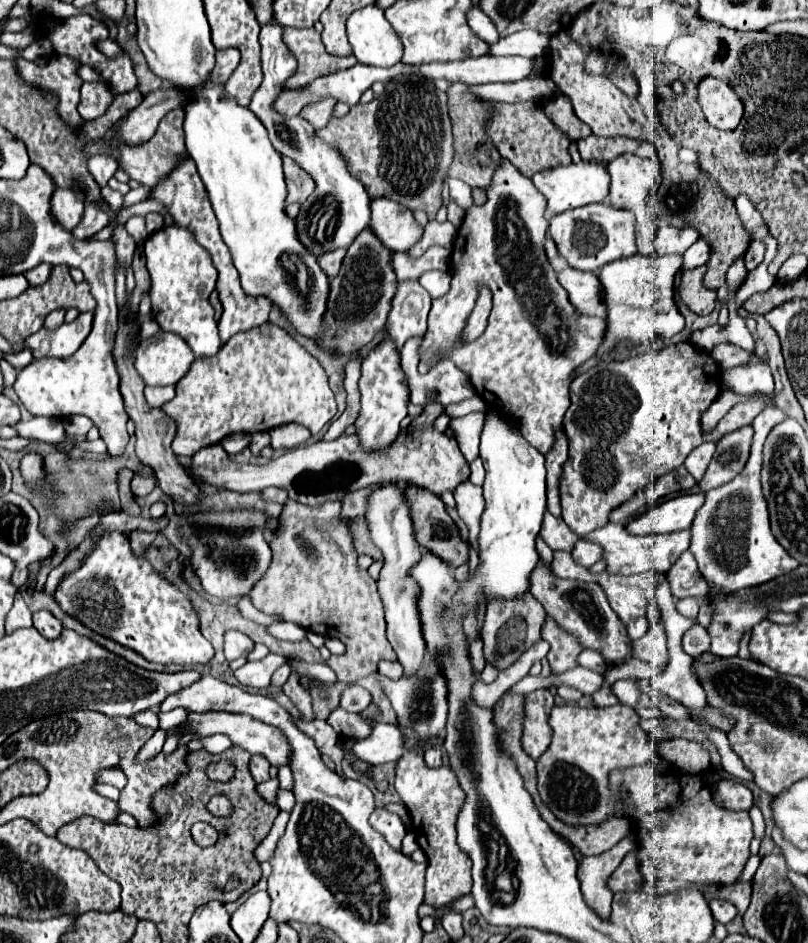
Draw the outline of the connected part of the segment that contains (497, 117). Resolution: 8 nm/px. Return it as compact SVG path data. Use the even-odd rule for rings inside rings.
M486 100L485 104L491 108L491 120L487 126L489 136L493 138L501 156L507 158L523 176L531 178L541 170L565 166L571 162L571 156L567 152L569 146L567 136L561 134L559 128L543 114L543 108L537 100L517 102L517 104Z

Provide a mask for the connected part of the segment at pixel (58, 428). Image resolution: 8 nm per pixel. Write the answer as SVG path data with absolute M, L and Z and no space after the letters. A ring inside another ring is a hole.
M36 416L28 422L19 421L12 426L21 437L34 437L53 444L65 440L63 422L57 418Z

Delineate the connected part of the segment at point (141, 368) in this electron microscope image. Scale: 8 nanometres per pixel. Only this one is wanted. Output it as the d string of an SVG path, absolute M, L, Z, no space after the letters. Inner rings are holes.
M157 332L153 338L141 340L141 344L135 352L135 368L141 374L141 378L145 380L145 384L149 384L149 386L177 384L187 374L193 360L195 360L195 354L187 346L187 342L183 342L181 336L171 334L171 332Z

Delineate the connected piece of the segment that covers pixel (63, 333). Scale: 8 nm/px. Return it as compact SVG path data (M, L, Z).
M81 312L73 322L65 322L55 330L41 328L39 332L31 334L31 338L25 338L23 350L31 350L35 360L43 356L67 358L75 354L77 348L83 344L83 340L89 336L91 322L93 312Z

